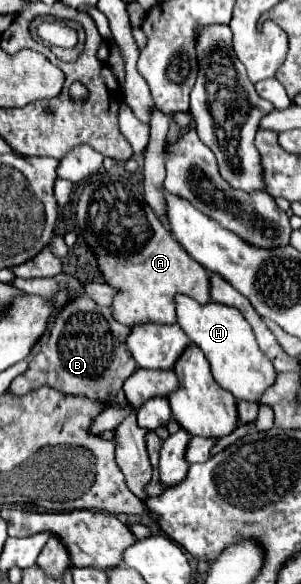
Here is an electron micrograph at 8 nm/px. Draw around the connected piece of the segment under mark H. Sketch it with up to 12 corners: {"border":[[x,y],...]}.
{"border":[[175,296],[217,384],[259,402],[275,382],[241,312]]}

